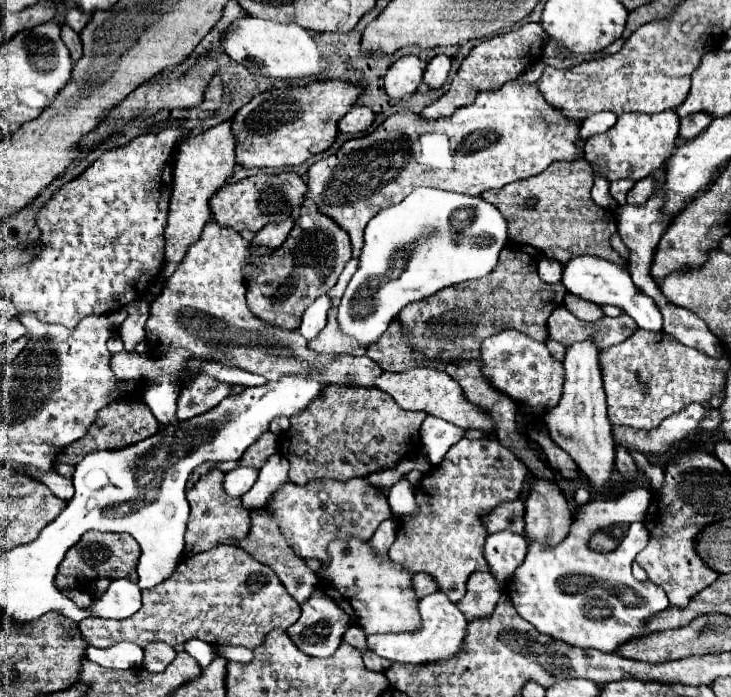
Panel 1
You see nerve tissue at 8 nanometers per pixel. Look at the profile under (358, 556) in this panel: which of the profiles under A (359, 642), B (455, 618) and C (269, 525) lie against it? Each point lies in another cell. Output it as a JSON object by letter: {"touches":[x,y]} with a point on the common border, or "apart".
{"A":{"touches":[360,627]},"B":{"touches":[403,632]},"C":{"touches":[318,579]}}

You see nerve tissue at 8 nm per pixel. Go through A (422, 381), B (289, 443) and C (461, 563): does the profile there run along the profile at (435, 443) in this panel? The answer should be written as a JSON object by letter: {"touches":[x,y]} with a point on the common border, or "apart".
{"A":{"touches":[447,421]},"B":{"touches":[419,434]},"C":{"touches":[447,452]}}

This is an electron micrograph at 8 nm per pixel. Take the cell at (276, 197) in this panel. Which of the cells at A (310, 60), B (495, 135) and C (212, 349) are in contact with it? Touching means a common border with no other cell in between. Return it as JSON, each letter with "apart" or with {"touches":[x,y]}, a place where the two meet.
{"A":"apart","B":{"touches":[305,190]},"C":{"touches":[226,226]}}

